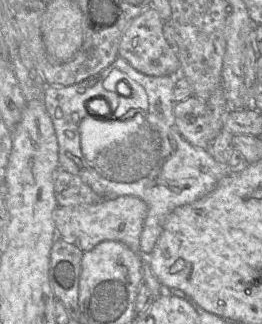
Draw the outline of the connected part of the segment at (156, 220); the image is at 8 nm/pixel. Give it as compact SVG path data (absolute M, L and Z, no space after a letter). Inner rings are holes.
M118 56L110 66L80 83L70 86L47 85L44 93L44 104L52 119L58 140L58 168L80 176L82 181L103 199L131 195L139 197L148 205L148 214L140 238L141 254L144 256L149 256L153 251L168 216L175 208L185 205L186 202L198 200L199 197L196 195L203 190L209 191L216 185L217 180L213 180L213 177L227 174L224 163L216 161L209 150L190 144L179 133L173 112L176 104L173 101L175 77L145 75ZM114 69L124 72L145 89L148 108L146 110L134 108L121 118L107 116L104 121L103 118L96 117L102 115L102 112L98 112L99 102L93 99L106 100L107 90L103 87L103 82ZM66 130L72 131L73 137L67 137Z

